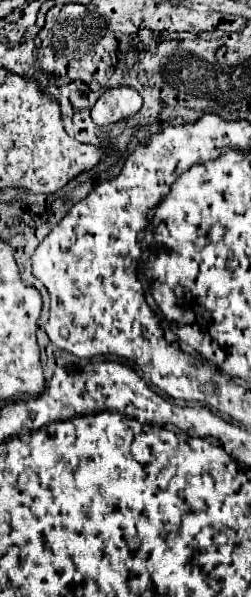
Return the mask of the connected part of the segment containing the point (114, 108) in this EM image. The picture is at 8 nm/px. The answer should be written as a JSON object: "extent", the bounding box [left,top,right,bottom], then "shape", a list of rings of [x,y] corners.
{"extent":[91,86,141,124],"shape":[[[129,86],[109,88],[101,94],[97,104],[91,110],[95,124],[115,124],[127,116],[133,116],[141,110],[141,96]]]}

